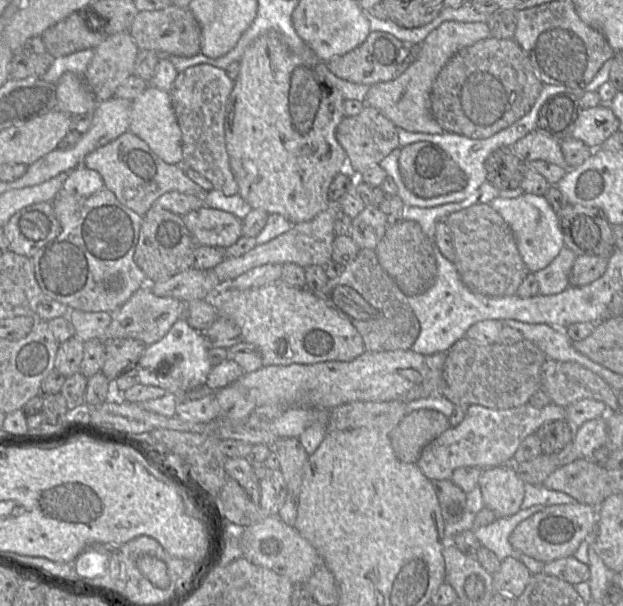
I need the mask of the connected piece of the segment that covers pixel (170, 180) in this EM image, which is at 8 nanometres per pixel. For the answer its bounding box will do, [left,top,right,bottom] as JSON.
[84,131,204,217]

